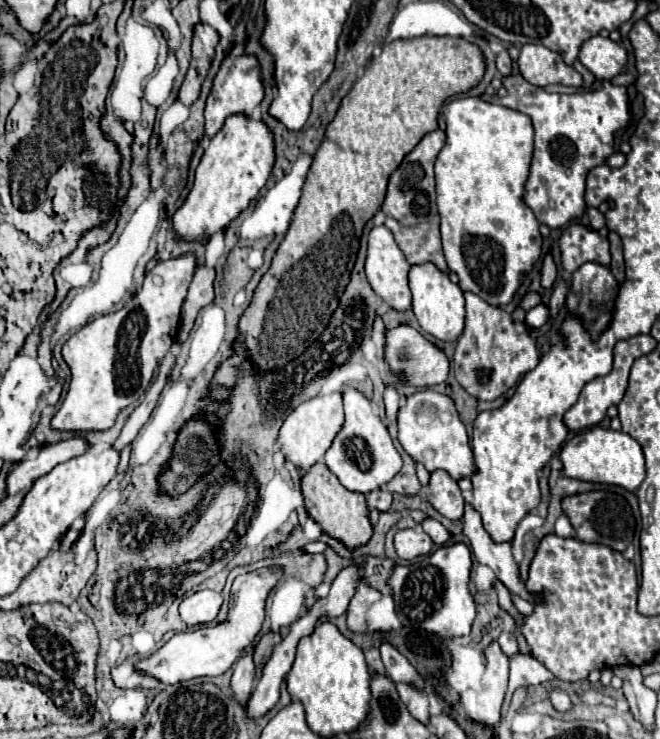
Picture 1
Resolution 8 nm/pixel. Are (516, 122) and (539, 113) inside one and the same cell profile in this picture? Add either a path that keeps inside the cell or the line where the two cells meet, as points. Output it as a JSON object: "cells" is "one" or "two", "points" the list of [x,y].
{"cells":"two","points":[[480,96],[485,102],[505,106],[505,108],[511,108],[511,110],[518,110],[531,119],[534,128],[534,150],[529,176]]}

